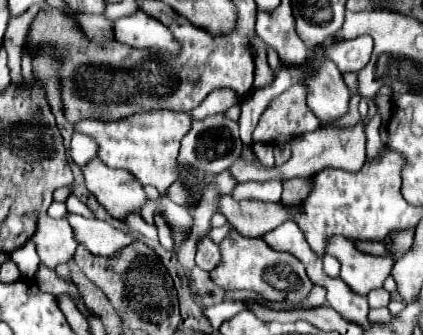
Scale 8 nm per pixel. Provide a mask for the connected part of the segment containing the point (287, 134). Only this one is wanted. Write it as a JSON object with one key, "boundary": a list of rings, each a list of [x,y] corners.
{"boundary":[[[295,84],[269,102],[259,118],[253,138],[263,142],[287,142],[301,134],[313,132],[319,126],[319,118],[315,118],[305,104],[305,88]]]}

